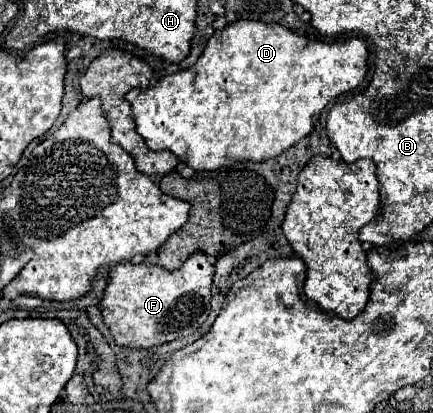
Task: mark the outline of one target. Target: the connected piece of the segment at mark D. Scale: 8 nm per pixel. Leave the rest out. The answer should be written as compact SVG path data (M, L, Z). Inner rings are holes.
M240 20L214 34L192 68L166 76L152 88L130 90L126 100L132 106L138 134L150 150L170 150L196 172L214 172L234 162L264 162L276 158L300 142L312 132L330 102L336 102L338 96L362 84L366 60L366 42L360 38L346 42L310 42L280 24L268 26L256 20Z

